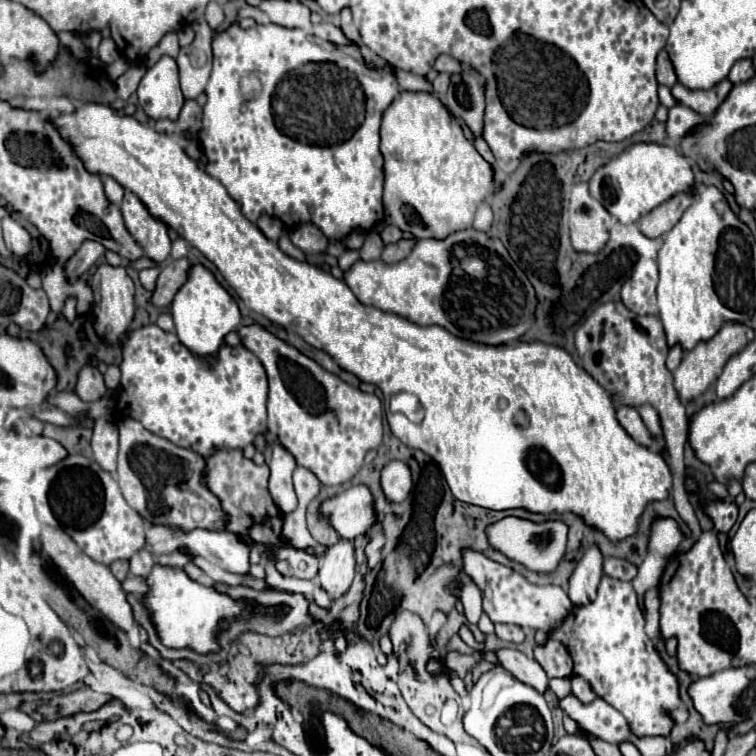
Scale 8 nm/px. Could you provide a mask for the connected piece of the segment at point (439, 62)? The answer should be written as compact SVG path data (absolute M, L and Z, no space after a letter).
M441 54L441 56L437 56L437 60L435 60L435 66L433 66L437 72L461 72L461 62L459 60L455 60L455 58L451 58L451 56L447 56L447 54Z

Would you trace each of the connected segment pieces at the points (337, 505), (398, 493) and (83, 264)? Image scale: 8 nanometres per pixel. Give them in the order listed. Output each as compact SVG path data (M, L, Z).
M363 484L351 486L349 490L329 498L323 502L321 510L339 536L347 540L355 540L357 536L367 534L379 522L373 494Z
M393 460L381 470L381 486L391 502L403 502L411 492L411 482L411 470L401 460Z
M87 240L81 244L81 248L73 254L73 258L67 264L67 278L69 282L75 282L81 274L85 274L101 256L105 254L105 246L95 242L95 240Z

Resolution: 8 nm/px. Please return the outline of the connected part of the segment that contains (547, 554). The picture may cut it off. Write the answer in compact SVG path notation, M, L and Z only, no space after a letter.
M505 516L499 522L487 526L487 540L491 542L493 550L499 550L509 560L523 564L531 572L553 572L565 556L567 550L567 532L569 526L563 520L545 520L545 522L531 522L517 516Z

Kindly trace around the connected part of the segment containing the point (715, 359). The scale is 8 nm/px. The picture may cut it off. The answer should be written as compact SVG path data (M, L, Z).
M727 322L727 324L723 324L723 330L719 330L719 334L715 334L715 338L711 338L711 342L699 342L699 346L695 346L695 350L685 352L683 362L673 372L675 388L679 392L681 402L689 402L695 396L703 394L717 380L717 376L721 374L725 362L749 342L747 340L747 328L749 326L745 326L741 322Z

